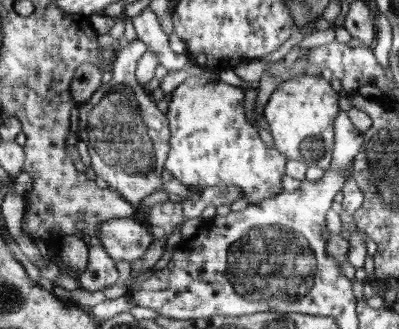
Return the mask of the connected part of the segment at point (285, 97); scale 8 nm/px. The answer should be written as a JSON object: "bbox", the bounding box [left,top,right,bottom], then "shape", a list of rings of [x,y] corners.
{"bbox":[263,73,341,168],"shape":[[[304,73],[299,78],[281,82],[263,112],[270,126],[271,144],[290,160],[304,161],[308,167],[328,168],[335,144],[334,120],[341,110],[338,100],[338,92],[334,92],[332,84],[322,77]]]}

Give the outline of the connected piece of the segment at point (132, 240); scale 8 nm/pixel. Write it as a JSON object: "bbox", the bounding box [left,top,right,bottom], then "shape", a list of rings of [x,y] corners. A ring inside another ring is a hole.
{"bbox":[98,217,156,262],"shape":[[[134,217],[128,218],[110,218],[104,224],[98,226],[98,240],[106,252],[112,256],[115,262],[119,260],[127,260],[135,262],[147,253],[152,242],[156,241],[156,234],[150,234],[144,226],[140,226]]]}

